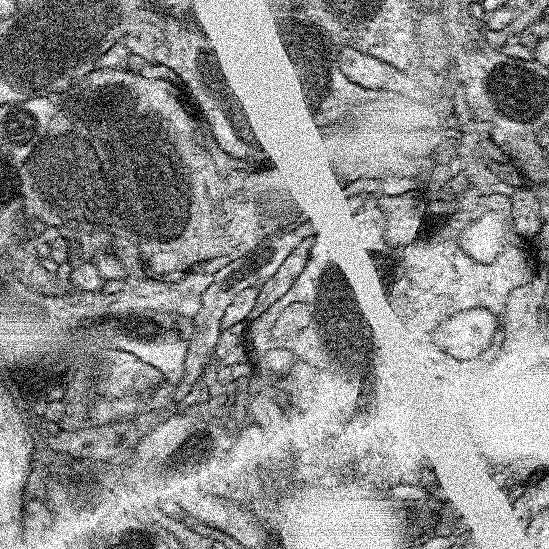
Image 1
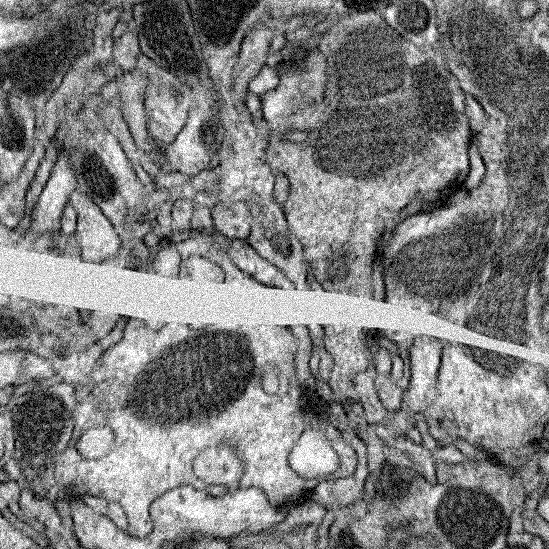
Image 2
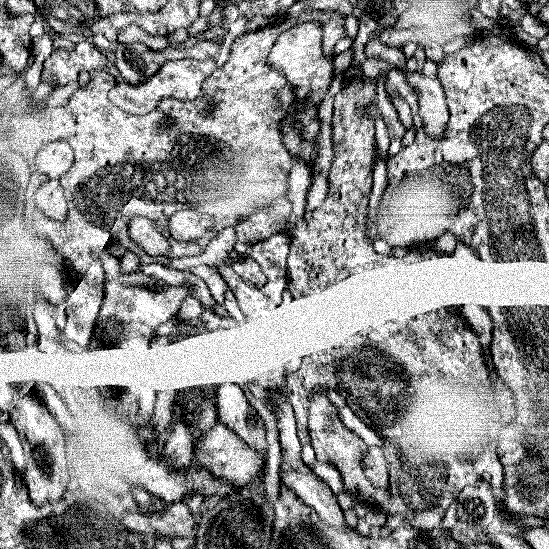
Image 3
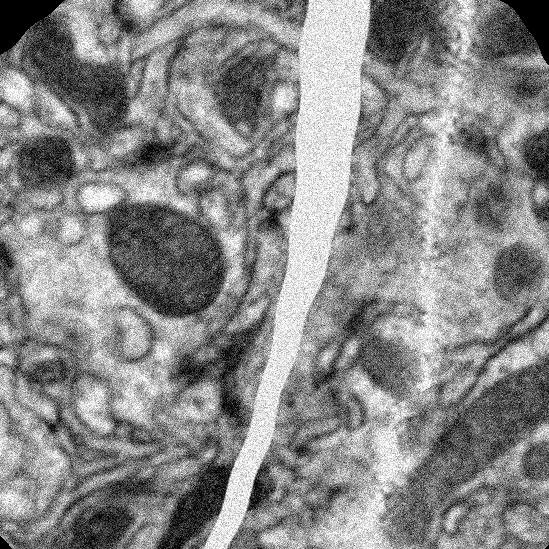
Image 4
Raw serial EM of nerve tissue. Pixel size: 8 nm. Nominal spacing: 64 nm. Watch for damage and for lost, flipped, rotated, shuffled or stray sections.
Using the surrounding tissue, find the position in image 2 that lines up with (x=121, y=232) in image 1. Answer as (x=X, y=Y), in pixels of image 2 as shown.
(x=318, y=112)

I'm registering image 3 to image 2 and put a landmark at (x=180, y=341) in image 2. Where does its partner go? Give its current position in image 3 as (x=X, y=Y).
(x=167, y=202)

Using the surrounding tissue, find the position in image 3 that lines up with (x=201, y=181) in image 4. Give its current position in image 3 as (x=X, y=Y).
(x=153, y=236)

